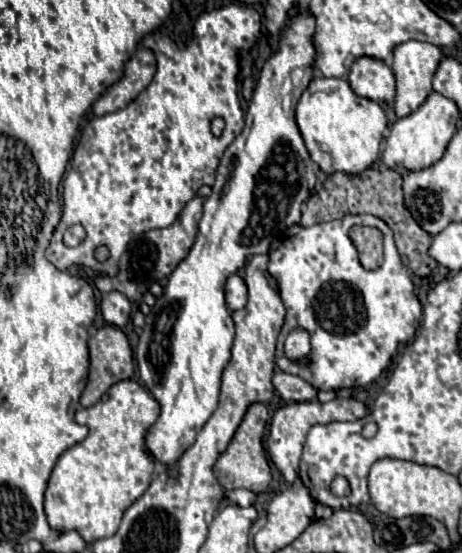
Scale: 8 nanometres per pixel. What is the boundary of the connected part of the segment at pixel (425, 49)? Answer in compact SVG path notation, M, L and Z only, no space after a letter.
M408 40L404 44L398 44L394 48L394 62L392 70L396 76L396 96L394 96L394 112L398 118L408 116L414 112L432 92L432 76L442 60L442 52L438 46L428 44L428 42L418 42L418 40Z

